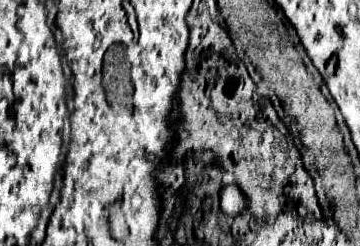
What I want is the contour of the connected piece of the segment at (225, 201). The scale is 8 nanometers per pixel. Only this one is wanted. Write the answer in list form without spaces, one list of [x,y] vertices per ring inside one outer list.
[[[227,185],[220,191],[220,210],[231,218],[244,212],[247,207],[242,192],[238,187]]]

